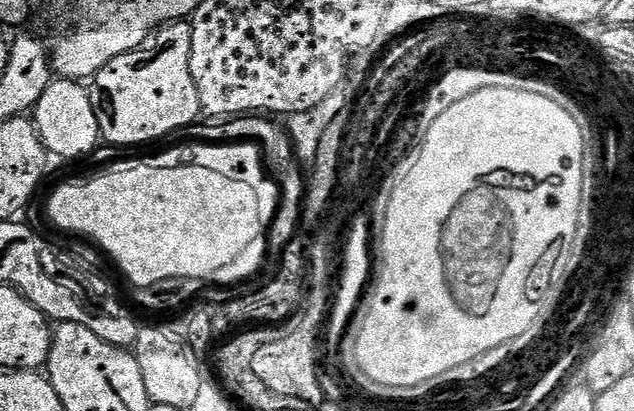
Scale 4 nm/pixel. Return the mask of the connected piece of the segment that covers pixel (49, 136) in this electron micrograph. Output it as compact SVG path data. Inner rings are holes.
M55 78L43 90L43 98L33 107L31 119L37 125L37 133L50 157L62 156L65 160L77 160L80 156L92 157L102 143L99 118L95 118L95 106L91 106L91 94L84 83Z

